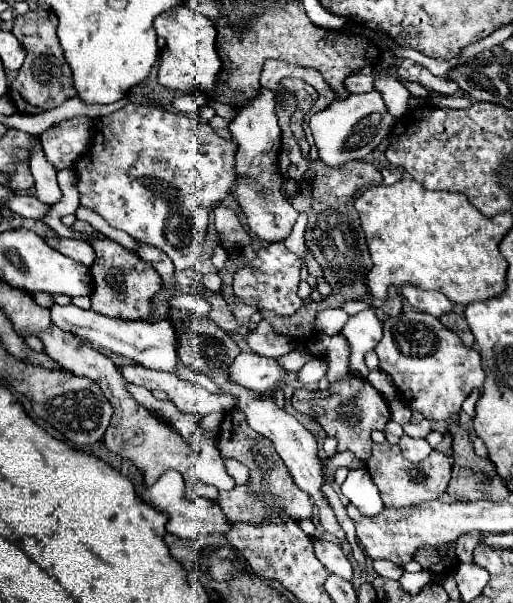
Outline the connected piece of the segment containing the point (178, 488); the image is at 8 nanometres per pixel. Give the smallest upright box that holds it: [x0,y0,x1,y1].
[139,470,231,539]

